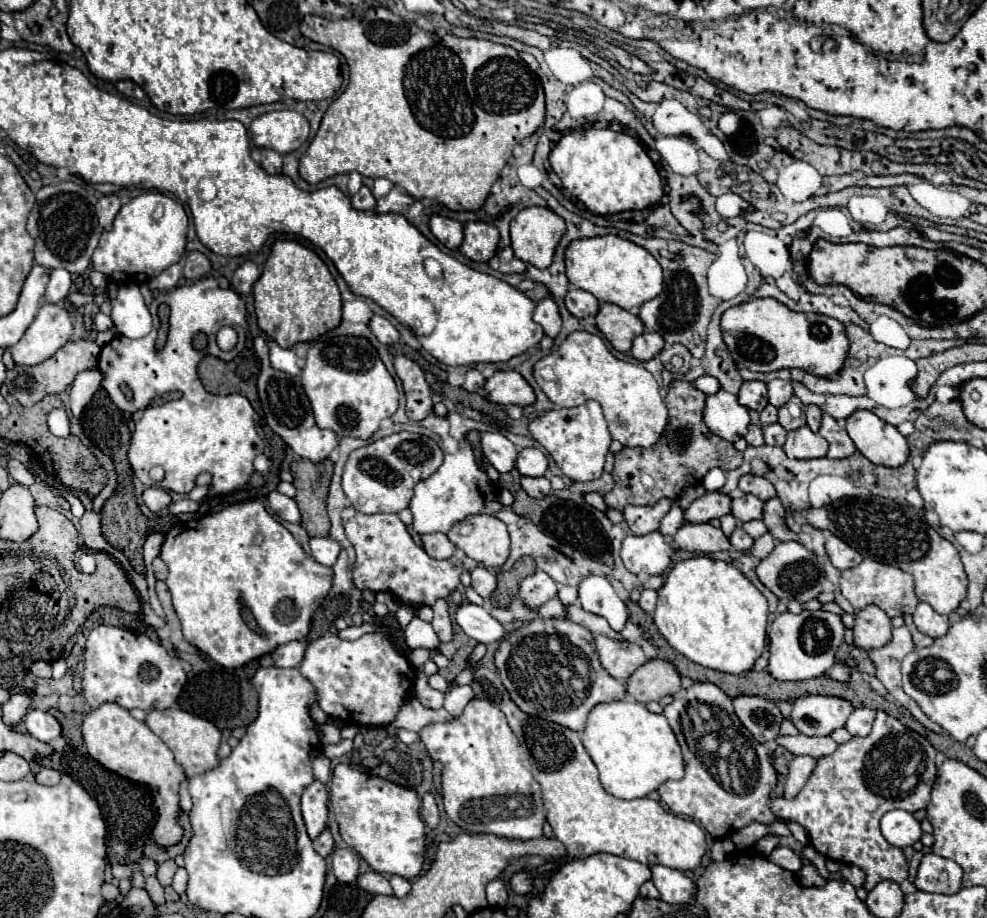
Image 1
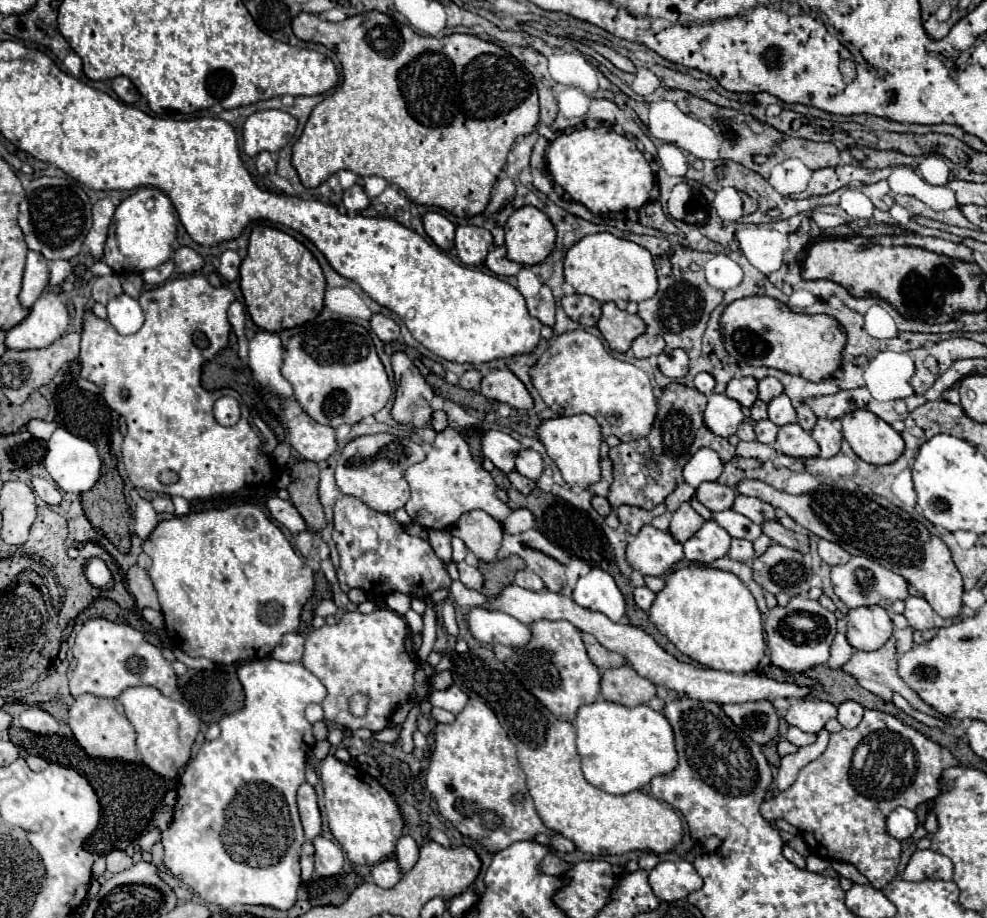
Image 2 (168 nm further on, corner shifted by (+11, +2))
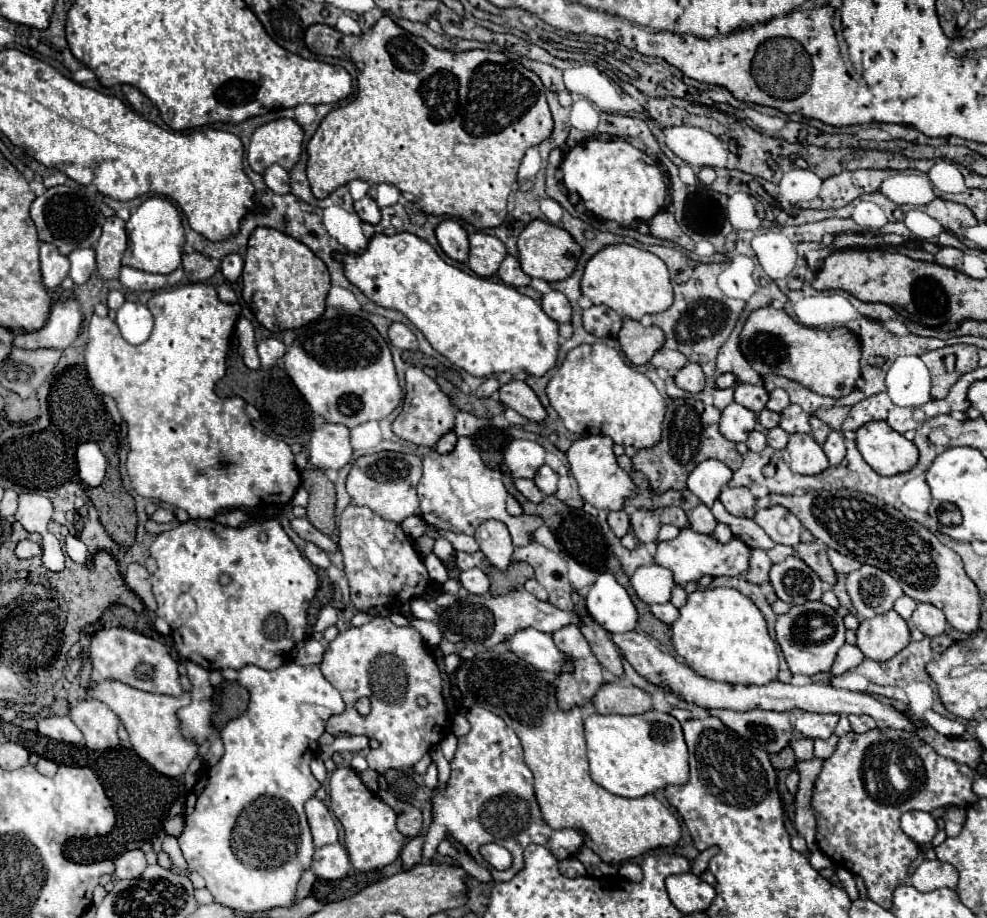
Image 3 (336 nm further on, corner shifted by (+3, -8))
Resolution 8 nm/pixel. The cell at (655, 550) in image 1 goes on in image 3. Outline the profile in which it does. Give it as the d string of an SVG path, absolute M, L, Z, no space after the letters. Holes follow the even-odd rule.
M685 528L685 530L679 532L677 538L669 540L669 542L657 542L657 552L655 552L653 560L655 560L655 564L669 568L673 572L675 584L683 586L691 580L699 580L705 574L709 574L709 576L745 574L747 572L747 562L749 562L749 552L751 550L737 538L733 538L729 544L719 544L711 536L697 534L689 528Z

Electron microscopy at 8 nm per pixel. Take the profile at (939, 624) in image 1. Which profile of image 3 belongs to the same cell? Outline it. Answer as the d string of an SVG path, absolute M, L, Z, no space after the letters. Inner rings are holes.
M917 604L911 622L915 624L917 630L921 630L929 638L943 634L947 626L945 614L939 608L935 608L933 604Z

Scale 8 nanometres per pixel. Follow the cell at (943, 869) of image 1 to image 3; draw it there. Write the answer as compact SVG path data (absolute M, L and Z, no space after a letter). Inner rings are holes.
M925 860L915 874L911 876L911 884L919 890L919 892L931 892L937 888L957 888L957 880L959 874L955 870L955 866L945 864L941 860Z

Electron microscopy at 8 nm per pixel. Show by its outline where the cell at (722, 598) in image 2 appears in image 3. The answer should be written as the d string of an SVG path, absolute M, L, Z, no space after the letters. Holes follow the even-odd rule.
M707 588L695 590L687 596L685 606L679 608L679 618L671 624L671 640L679 656L685 658L687 666L691 666L697 674L729 684L767 684L777 678L779 672L779 656L777 642L769 636L767 622L755 602L733 588Z

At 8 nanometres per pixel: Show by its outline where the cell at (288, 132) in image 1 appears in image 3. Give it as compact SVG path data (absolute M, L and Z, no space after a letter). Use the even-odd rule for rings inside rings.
M281 118L281 120L267 122L253 132L251 144L247 150L247 162L253 170L259 170L259 174L263 174L261 170L267 170L273 164L279 164L285 170L291 170L293 164L299 160L301 150L303 150L303 128L291 118Z

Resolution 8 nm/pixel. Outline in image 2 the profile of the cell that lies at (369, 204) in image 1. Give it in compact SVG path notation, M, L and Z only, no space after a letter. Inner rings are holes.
M353 184L349 190L345 190L343 194L343 206L349 212L363 212L367 206L371 204L371 200L367 198L365 190L359 184Z

